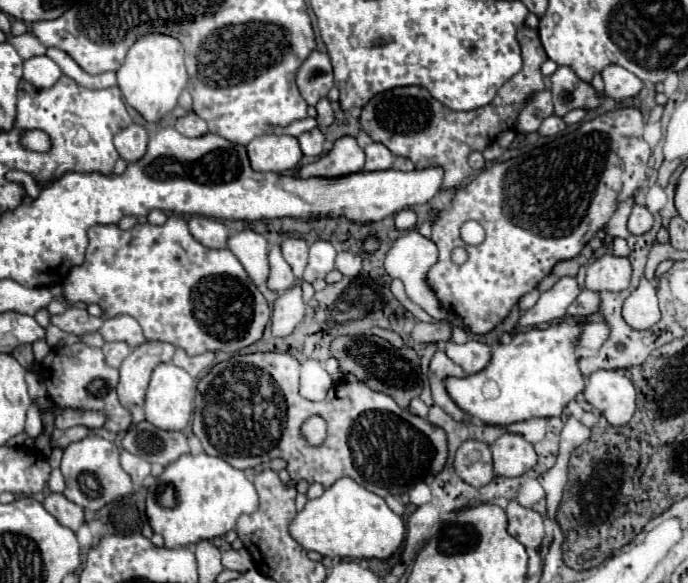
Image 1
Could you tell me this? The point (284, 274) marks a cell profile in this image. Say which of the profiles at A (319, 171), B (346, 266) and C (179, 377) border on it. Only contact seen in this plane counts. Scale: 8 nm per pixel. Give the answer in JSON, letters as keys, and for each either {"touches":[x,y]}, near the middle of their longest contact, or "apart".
{"A":"apart","B":"apart","C":"apart"}

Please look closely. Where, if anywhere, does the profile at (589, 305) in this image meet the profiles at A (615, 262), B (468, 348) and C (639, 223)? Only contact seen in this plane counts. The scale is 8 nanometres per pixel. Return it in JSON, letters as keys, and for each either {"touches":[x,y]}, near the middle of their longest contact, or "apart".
{"A":{"touches":[592,290]},"B":"apart","C":"apart"}

